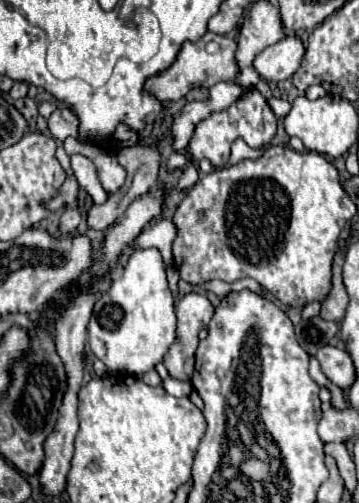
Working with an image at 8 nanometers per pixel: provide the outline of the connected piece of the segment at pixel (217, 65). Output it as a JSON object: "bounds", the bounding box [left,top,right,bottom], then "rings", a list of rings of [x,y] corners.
{"bounds":[145,31,237,103],"rings":[[[207,31],[199,41],[191,43],[185,41],[175,63],[165,69],[159,75],[153,75],[145,81],[145,91],[151,93],[157,101],[165,103],[165,101],[177,101],[181,97],[185,97],[191,89],[195,87],[213,87],[219,81],[233,81],[237,77],[237,63],[235,63],[235,39],[225,37],[225,35],[217,35]]]}

